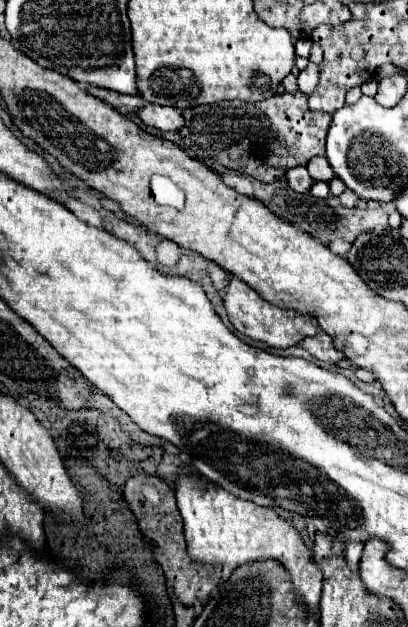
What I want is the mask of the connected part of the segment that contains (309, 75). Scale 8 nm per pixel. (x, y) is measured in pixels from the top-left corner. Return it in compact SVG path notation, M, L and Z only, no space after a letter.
M310 62L298 76L300 91L304 92L304 94L312 94L316 90L316 86L318 86L318 80L320 80L320 66Z

